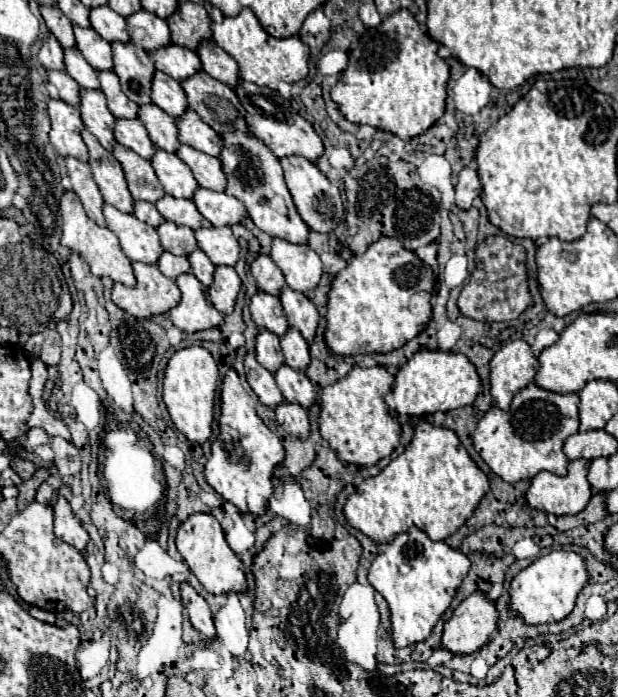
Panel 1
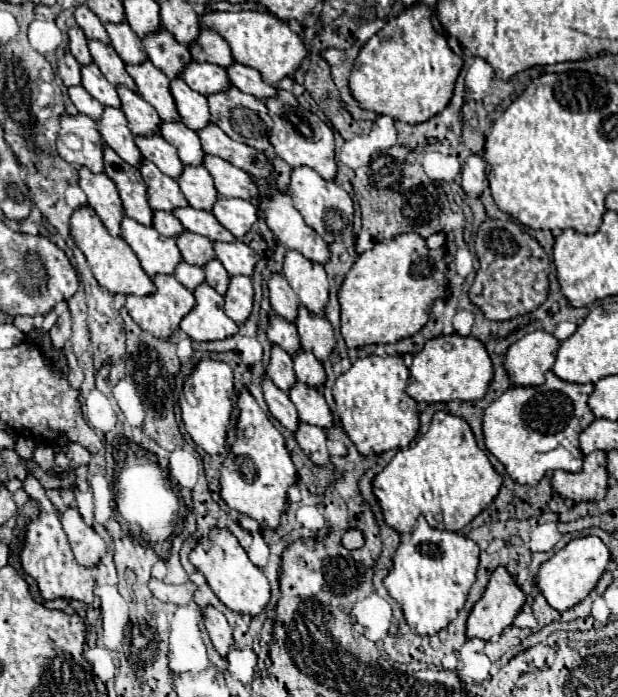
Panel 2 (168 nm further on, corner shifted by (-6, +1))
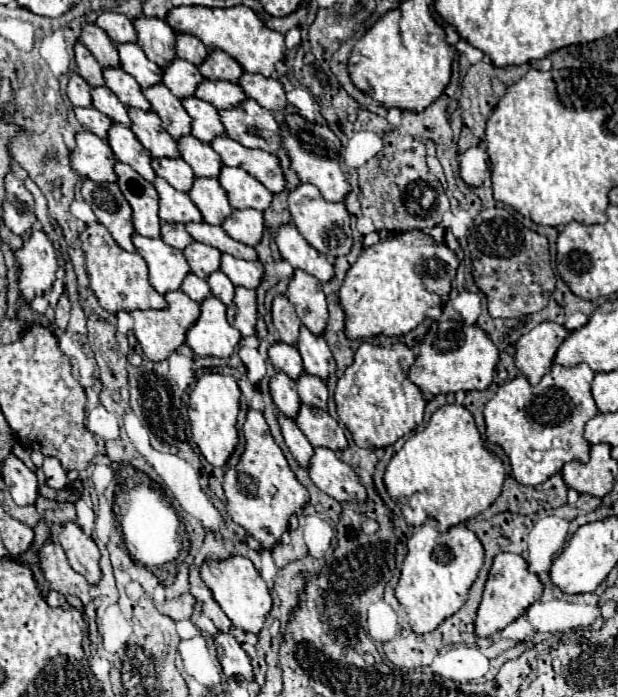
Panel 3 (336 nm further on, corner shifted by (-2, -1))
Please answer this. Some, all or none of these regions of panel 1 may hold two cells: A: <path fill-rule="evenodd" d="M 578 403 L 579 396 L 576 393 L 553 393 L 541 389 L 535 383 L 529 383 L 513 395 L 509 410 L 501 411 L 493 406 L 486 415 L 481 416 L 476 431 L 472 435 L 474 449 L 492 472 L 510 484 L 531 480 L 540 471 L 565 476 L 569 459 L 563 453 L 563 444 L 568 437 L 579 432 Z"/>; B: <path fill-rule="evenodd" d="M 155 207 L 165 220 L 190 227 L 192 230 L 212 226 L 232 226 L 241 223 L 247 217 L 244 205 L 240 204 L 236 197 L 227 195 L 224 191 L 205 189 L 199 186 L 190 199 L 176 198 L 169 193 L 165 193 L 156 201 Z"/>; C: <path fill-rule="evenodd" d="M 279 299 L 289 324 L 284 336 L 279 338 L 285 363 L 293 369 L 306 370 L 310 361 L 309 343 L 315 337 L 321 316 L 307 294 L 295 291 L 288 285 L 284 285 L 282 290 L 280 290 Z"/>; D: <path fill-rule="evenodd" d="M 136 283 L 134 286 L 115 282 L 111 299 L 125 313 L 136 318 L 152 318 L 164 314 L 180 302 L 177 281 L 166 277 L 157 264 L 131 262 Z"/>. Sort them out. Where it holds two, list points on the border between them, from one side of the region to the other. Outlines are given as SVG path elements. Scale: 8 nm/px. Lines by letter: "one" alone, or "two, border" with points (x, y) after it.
A: one
B: two, border (191, 197), (191, 201), (197, 210), (212, 225)
C: two, border (289, 326), (293, 325), (308, 343)
D: one

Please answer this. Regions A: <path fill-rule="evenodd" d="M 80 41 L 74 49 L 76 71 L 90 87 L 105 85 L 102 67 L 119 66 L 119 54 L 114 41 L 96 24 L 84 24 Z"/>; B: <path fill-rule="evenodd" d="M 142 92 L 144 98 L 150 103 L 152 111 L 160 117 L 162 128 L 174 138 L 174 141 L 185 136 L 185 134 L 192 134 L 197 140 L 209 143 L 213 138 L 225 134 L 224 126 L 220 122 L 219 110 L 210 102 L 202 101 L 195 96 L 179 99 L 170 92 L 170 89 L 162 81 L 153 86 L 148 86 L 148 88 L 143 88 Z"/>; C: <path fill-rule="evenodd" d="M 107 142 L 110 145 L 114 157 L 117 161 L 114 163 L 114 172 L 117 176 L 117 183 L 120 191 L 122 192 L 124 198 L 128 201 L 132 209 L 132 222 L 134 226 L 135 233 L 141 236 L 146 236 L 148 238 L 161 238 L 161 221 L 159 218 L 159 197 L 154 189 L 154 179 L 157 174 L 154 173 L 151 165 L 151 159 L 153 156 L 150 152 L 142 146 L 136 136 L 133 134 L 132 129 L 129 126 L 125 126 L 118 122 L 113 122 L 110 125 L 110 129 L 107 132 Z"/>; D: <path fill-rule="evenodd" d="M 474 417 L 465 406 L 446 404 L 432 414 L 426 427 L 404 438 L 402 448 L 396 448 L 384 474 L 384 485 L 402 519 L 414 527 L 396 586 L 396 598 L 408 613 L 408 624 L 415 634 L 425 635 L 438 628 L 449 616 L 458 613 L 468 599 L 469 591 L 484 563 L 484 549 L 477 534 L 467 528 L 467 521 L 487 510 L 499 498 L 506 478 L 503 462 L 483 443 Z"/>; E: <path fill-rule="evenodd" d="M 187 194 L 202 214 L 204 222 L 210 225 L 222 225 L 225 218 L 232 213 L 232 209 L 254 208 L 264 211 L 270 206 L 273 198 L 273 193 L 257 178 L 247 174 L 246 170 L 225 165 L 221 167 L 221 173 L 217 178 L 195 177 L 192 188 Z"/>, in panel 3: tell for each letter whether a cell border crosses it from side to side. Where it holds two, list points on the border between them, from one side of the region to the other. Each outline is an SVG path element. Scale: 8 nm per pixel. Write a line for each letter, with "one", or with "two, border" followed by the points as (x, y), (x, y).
A: two, border (80, 40), (90, 53), (102, 66)
B: two, border (181, 99), (181, 105), (190, 119), (191, 133)
C: two, border (117, 161), (126, 163), (152, 183)
D: two, border (465, 524), (460, 522), (439, 531), (436, 523), (428, 518), (414, 528)
E: two, border (217, 178), (217, 182), (225, 192), (228, 203), (233, 208)

